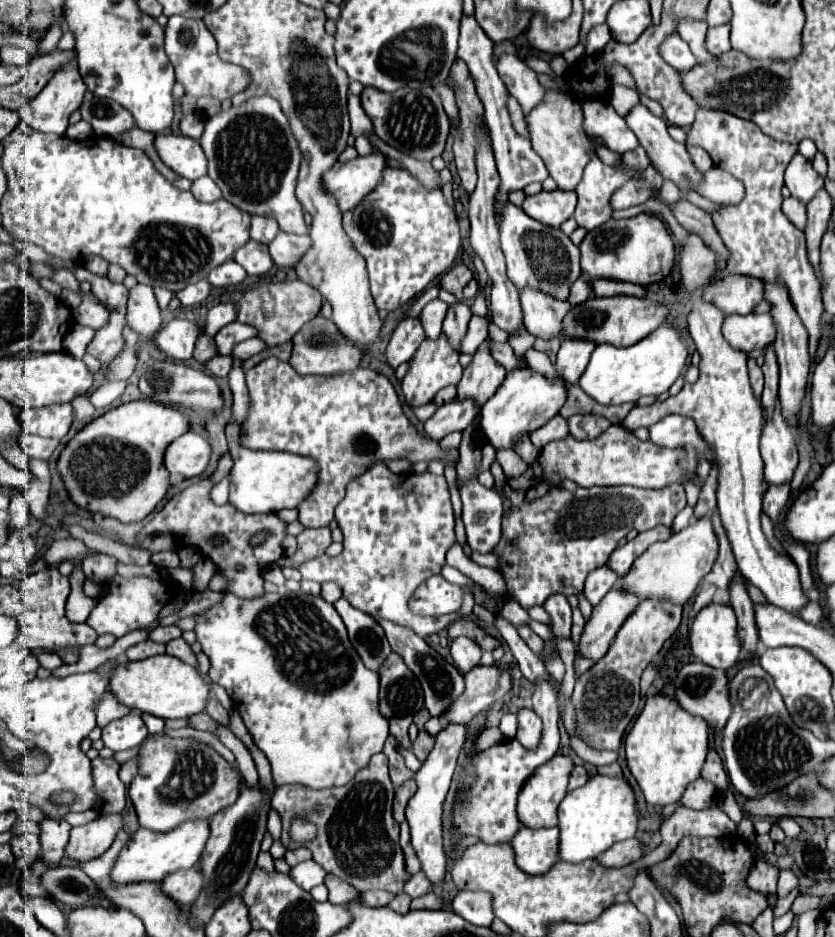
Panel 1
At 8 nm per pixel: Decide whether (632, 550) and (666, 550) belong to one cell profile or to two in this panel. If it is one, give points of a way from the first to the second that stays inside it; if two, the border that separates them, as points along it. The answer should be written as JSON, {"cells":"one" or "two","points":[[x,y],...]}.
{"cells":"two","points":[[620,579],[628,574],[634,561],[642,553],[645,553],[654,543],[667,541],[671,537],[672,532]]}

